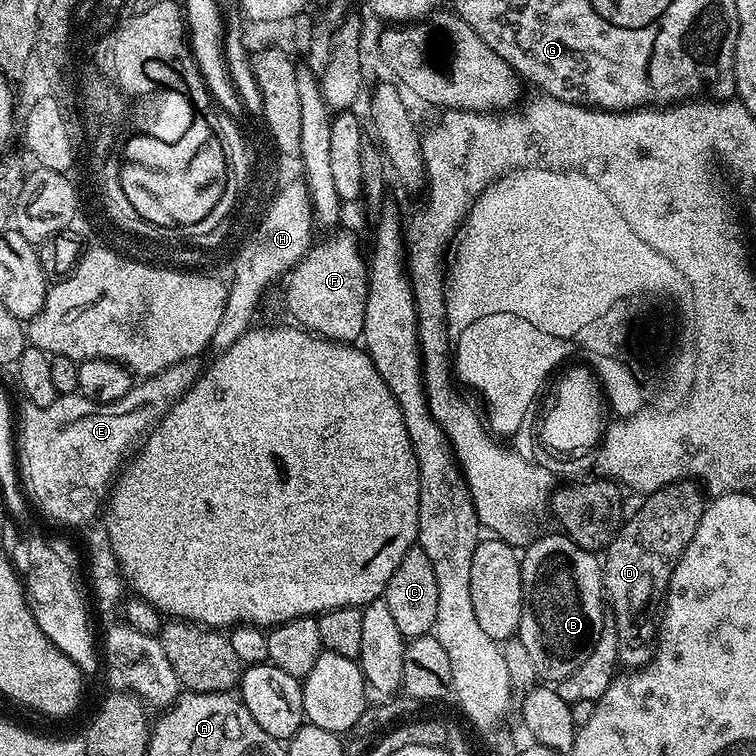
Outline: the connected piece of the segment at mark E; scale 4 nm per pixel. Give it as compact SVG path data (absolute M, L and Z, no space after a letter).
M201 357L186 359L158 375L141 379L113 403L101 403L79 392L57 395L48 407L34 406L23 399L18 406L17 464L33 503L46 517L60 524L91 523L98 510L103 509L125 458L192 388L203 371L202 361Z

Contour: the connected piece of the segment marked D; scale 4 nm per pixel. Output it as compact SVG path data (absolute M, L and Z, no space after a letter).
M679 480L670 486L662 486L657 492L647 493L641 500L644 501L641 502L640 509L633 516L631 513L621 523L620 529L616 531L616 535L608 543L602 556L606 604L618 634L620 664L628 670L647 664L654 655L653 641L658 636L657 609L661 607L664 597L668 594L668 583L674 574L674 566L680 561L680 556L686 550L690 538L694 538L698 530L698 522L704 513L706 496L699 484L690 480Z

